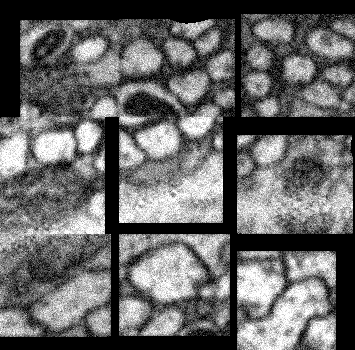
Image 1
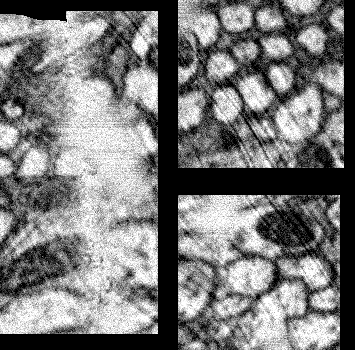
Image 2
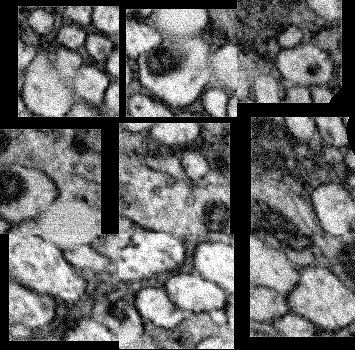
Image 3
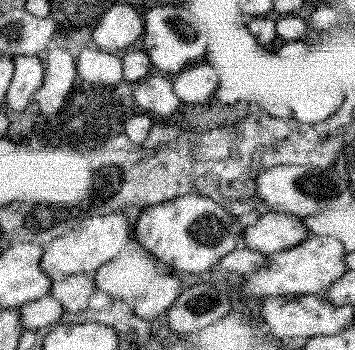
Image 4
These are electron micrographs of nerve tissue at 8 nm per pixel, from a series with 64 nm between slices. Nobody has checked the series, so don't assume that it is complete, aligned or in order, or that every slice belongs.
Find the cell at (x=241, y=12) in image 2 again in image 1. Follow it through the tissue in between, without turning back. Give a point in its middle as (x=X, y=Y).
(x=223, y=66)

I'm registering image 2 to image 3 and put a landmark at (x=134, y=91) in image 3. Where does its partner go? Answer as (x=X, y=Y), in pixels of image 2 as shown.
(x=203, y=81)

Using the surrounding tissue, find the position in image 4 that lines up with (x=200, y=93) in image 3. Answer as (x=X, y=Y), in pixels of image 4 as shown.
(x=147, y=61)

